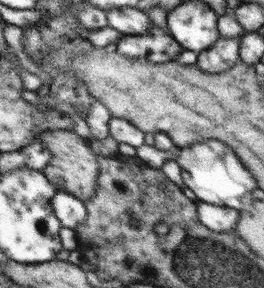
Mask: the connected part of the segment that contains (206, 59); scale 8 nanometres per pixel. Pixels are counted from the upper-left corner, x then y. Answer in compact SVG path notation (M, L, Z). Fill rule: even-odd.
M219 37L207 49L199 52L196 66L204 72L221 73L239 62L240 37Z

